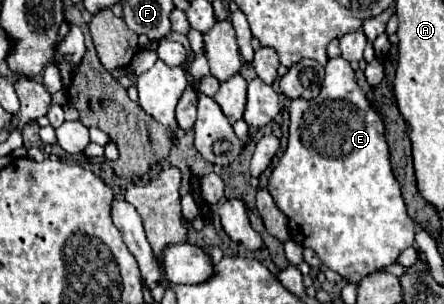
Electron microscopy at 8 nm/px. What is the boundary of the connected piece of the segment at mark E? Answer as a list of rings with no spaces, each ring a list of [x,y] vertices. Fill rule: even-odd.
[[[335,57],[335,59],[329,59],[327,65],[325,65],[325,79],[323,79],[323,87],[321,87],[321,93],[319,97],[315,99],[303,99],[303,97],[297,97],[291,101],[289,105],[289,113],[291,113],[291,127],[289,127],[289,143],[287,143],[287,149],[283,153],[283,157],[279,159],[277,163],[277,169],[273,169],[271,177],[269,177],[269,193],[273,195],[275,199],[275,205],[281,209],[281,213],[287,217],[289,221],[289,233],[291,233],[291,239],[295,243],[299,243],[301,247],[311,247],[317,257],[321,259],[321,263],[325,263],[329,269],[337,271],[345,281],[349,283],[357,283],[361,281],[365,275],[369,273],[375,273],[383,267],[389,267],[389,265],[395,265],[399,255],[415,245],[415,221],[409,217],[407,213],[407,207],[405,207],[405,201],[401,197],[401,189],[399,189],[399,183],[397,179],[393,177],[393,171],[391,171],[391,163],[389,163],[389,149],[387,149],[387,141],[385,141],[385,127],[383,127],[383,121],[381,121],[381,115],[373,109],[373,105],[369,103],[369,99],[365,97],[365,93],[361,91],[361,87],[357,85],[355,81],[355,71],[351,69],[351,65],[347,61],[343,61],[343,57]]]

